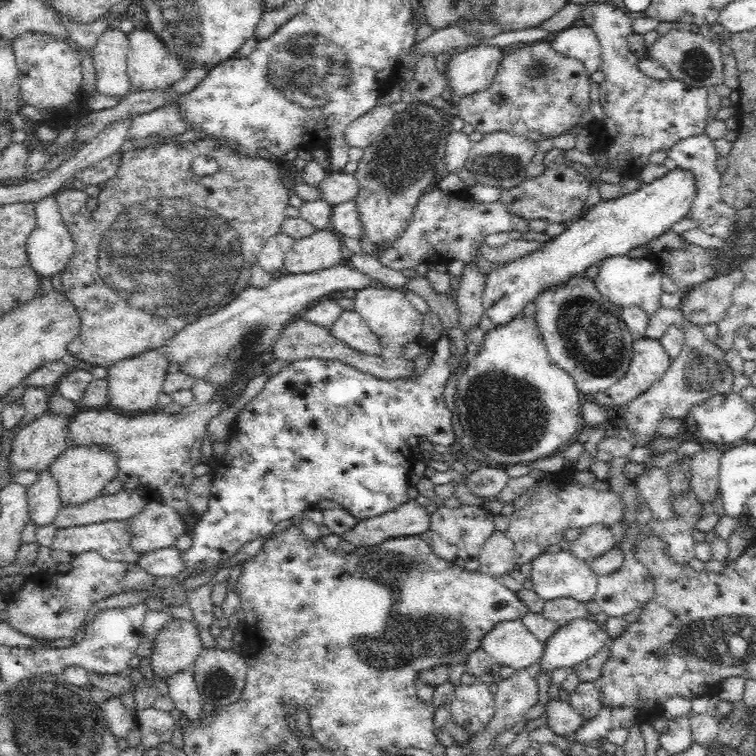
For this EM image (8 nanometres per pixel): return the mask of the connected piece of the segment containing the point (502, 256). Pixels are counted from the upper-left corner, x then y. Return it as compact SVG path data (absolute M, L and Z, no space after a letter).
M525 238L522 239L510 239L505 245L500 248L494 248L488 246L488 243L482 243L475 254L481 256L484 260L491 262L493 265L499 265L500 263L507 263L511 260L523 257L531 252L541 249L544 244L538 241L528 241Z

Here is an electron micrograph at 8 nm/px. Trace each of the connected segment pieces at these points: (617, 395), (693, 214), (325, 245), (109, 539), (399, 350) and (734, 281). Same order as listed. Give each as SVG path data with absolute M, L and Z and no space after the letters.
M658 336L634 339L632 362L628 372L610 388L596 392L594 402L602 409L617 408L640 396L653 382L660 380L670 366Z
M705 133L674 144L667 152L667 158L674 160L681 170L691 172L695 178L697 191L686 217L693 219L698 224L697 228L703 230L706 234L718 236L728 243L734 242L736 236L738 236L738 227L736 227L738 215L736 215L735 209L722 200L720 194L721 175L716 169L716 158L718 156L714 142Z
M315 229L310 236L296 239L284 257L283 273L287 275L309 274L332 268L345 257L339 235L330 229Z
M109 521L58 529L55 540L49 548L50 555L57 564L72 563L76 556L90 551L98 552L105 560L122 563L136 563L141 556L131 548L131 534L126 521Z
M372 286L356 291L354 296L354 311L366 321L370 330L379 337L382 344L381 357L384 360L401 358L404 348L412 342L421 342L420 330L422 330L423 315L406 299L405 290L383 286Z
M740 269L719 274L682 295L679 309L695 325L718 324L731 304L733 292L744 281Z

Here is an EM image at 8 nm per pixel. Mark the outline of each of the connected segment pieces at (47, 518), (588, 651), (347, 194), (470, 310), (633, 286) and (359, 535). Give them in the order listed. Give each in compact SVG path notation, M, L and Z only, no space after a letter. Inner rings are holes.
M50 470L37 474L38 481L27 488L29 520L36 528L53 524L61 508L58 483Z
M591 618L572 620L544 643L538 660L540 667L549 676L556 668L569 671L579 662L594 656L610 639L604 624L597 624Z
M345 171L328 172L317 185L320 196L330 205L356 200L359 186L356 177Z
M464 263L459 281L456 306L459 312L460 328L466 332L478 327L478 323L485 313L482 300L485 275L476 263Z
M628 255L606 257L598 264L599 274L594 279L594 285L602 296L605 296L610 302L619 307L631 307L638 305L646 311L648 319L661 307L660 295L661 289L660 268L654 264L647 256L633 259Z
M412 500L381 516L358 522L352 530L348 530L348 532L340 535L340 541L349 542L356 548L374 547L376 544L384 543L389 539L424 534L430 528L430 520L431 515L427 513L427 510Z

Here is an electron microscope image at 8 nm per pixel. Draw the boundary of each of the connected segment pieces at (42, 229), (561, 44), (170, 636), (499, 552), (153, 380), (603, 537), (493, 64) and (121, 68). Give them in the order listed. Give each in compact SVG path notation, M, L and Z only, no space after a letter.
M55 194L45 196L35 202L36 226L27 238L27 253L31 267L40 279L53 277L64 270L73 257L75 242L61 217Z
M581 23L560 32L553 41L553 50L564 53L567 58L580 60L589 76L601 69L600 42L594 31Z
M175 619L162 628L150 655L153 674L162 680L189 669L204 650L199 630L194 623Z
M496 531L490 539L482 546L479 557L479 568L481 573L499 579L502 575L511 572L515 565L514 544L504 532Z
M149 349L140 352L132 358L119 360L107 368L107 397L110 406L122 412L148 413L155 410L158 396L163 389L169 360L159 352L159 349Z
M602 524L582 529L580 536L571 542L572 555L588 564L615 547L615 539L611 530Z
M470 47L453 52L446 64L445 83L452 89L452 100L480 92L494 81L506 48Z
M108 28L99 36L90 52L96 69L95 93L114 96L119 102L132 91L127 76L128 46L127 35L119 28Z

